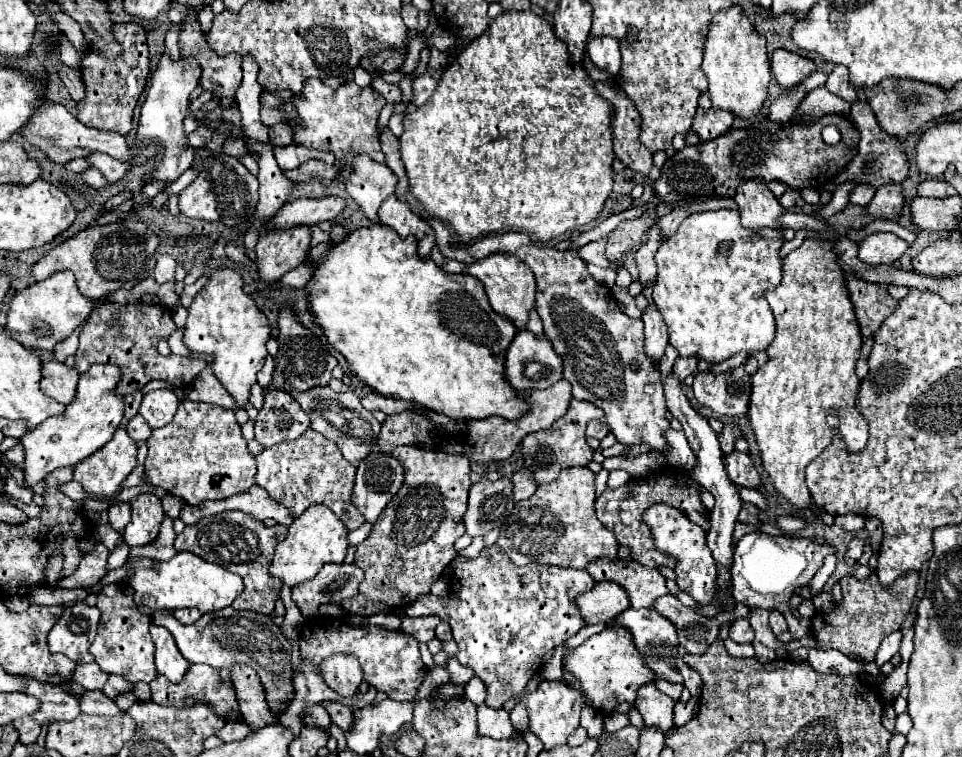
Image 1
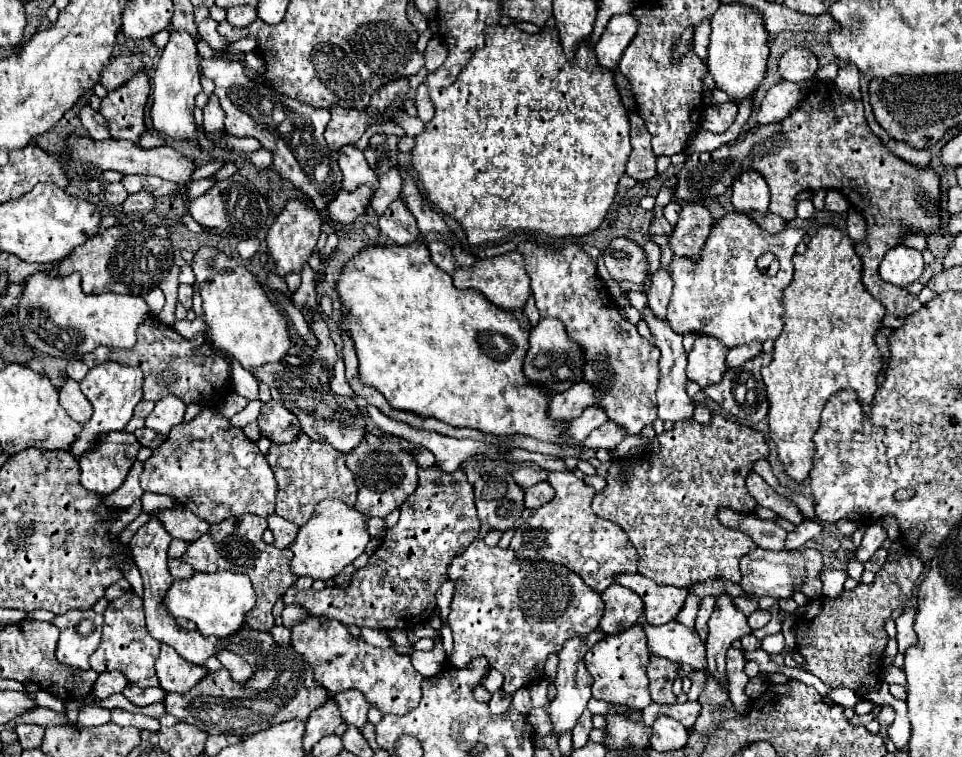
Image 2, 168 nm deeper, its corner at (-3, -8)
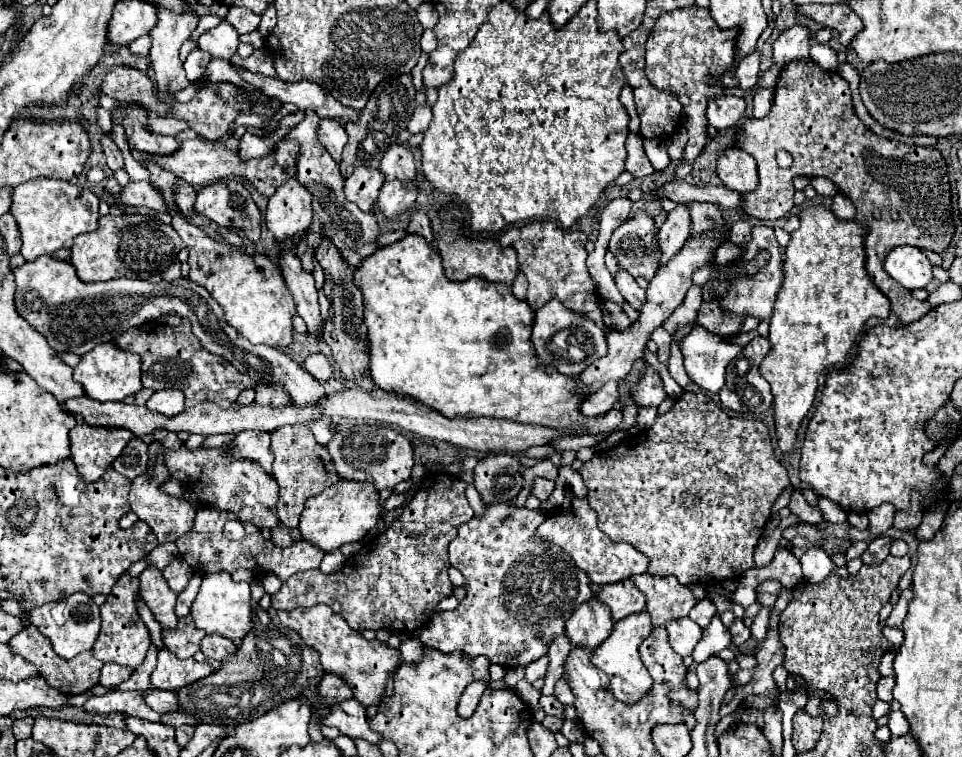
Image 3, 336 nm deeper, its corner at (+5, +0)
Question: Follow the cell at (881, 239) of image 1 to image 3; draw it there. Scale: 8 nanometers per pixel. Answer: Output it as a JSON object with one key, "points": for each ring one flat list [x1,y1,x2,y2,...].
{"points":[[913,246,893,248,885,258,885,272,907,290,925,288,933,278,933,268,923,250]]}

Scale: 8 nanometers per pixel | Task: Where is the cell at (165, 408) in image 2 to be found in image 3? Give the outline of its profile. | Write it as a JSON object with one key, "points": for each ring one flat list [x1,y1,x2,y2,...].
{"points":[[171,388,171,390,159,390,155,392,149,402,147,402,147,408,151,408,153,412,159,412,163,416,175,416,175,414,181,414,183,408,185,408,185,396,181,390,177,388]]}

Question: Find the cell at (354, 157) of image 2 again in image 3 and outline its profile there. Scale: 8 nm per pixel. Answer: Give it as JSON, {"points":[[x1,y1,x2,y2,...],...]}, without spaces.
{"points":[[321,120,319,130,317,130,317,138,327,148,327,152,335,158,335,162,339,162,343,146,347,144,345,128,335,120]]}

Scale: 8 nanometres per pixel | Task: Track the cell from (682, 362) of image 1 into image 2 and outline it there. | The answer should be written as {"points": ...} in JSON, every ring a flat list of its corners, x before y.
{"points":[[699,336,693,344,693,350,689,352,687,378,691,382,697,382,701,388,717,384,723,372,727,370,725,356,727,356,727,348,721,342]]}

